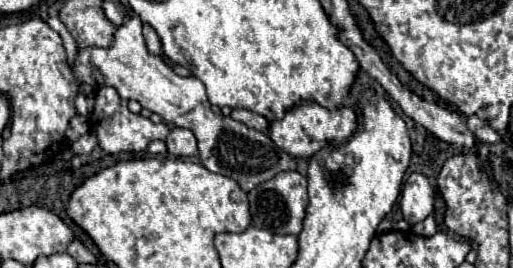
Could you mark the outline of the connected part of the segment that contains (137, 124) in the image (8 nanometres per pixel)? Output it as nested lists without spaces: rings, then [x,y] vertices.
[[[98,88],[96,90],[96,106],[92,112],[92,130],[98,134],[98,144],[108,154],[118,152],[142,152],[148,148],[152,140],[166,140],[170,126],[166,122],[154,124],[150,118],[144,118],[140,114],[132,114],[128,110],[128,102],[118,96],[114,88]]]

